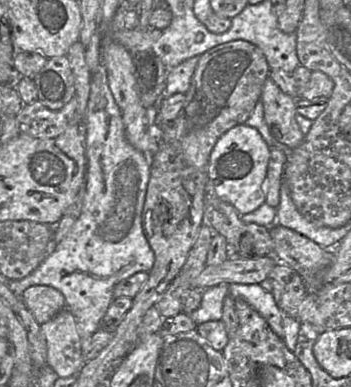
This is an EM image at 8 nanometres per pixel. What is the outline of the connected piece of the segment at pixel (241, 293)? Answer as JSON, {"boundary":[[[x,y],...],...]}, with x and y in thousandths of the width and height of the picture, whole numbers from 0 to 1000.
{"boundary":[[[655,734],[652,747],[664,770],[707,783],[761,829],[781,860],[809,879],[809,811],[772,755],[758,752],[741,734]]]}

